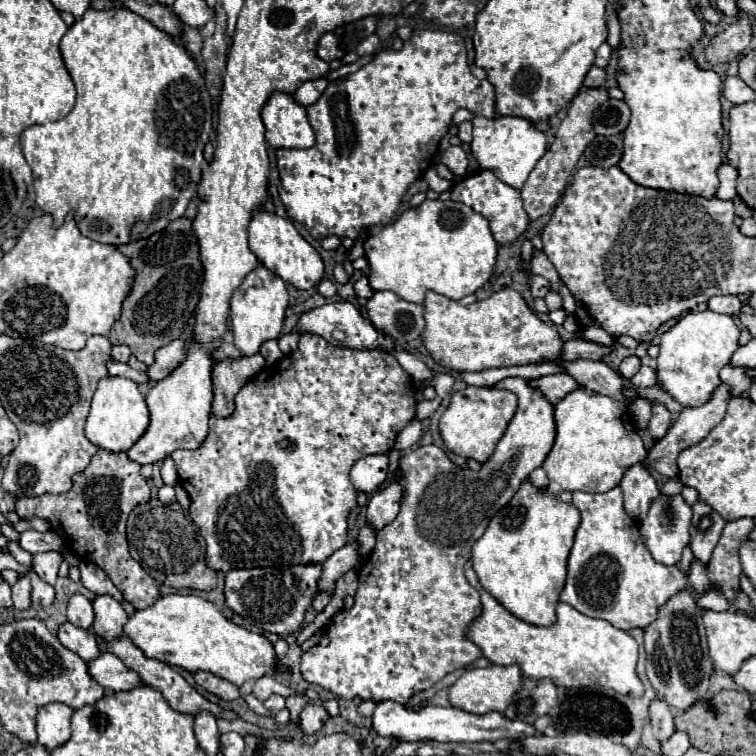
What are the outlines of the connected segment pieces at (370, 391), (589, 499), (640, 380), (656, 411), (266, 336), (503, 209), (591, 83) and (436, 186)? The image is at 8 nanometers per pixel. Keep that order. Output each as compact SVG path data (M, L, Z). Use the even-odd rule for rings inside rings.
M305 332L299 338L299 346L295 352L279 360L277 364L267 368L265 384L251 380L247 386L239 390L235 396L235 412L229 418L209 418L209 436L205 444L197 450L177 450L171 454L181 486L187 490L191 498L191 520L197 524L201 536L207 542L207 564L213 570L233 570L233 568L263 568L263 566L297 566L297 564L323 564L335 550L347 544L347 516L357 506L357 490L349 480L351 466L367 454L389 452L393 450L397 434L415 418L415 392L413 380L409 374L399 366L393 354L389 352L365 352L365 350L351 350L351 348L333 348L325 338Z
M613 488L603 494L589 494L589 492L573 492L573 506L581 512L581 524L575 534L575 544L569 554L567 566L567 582L561 592L561 602L571 604L585 616L601 618L611 622L615 628L633 630L645 628L657 618L657 610L681 588L687 586L687 576L677 566L663 566L649 556L645 548L639 526L633 518L629 518L623 510L623 492Z
M641 366L639 372L631 378L631 384L635 384L637 388L647 388L647 386L655 386L657 384L657 376L655 370L651 370L649 366Z
M655 402L653 404L653 416L649 420L649 434L651 434L651 438L653 440L661 440L667 434L669 426L671 426L671 414L669 414L669 410L663 404Z
M257 266L251 274L245 276L241 286L231 298L231 328L233 328L233 342L239 348L241 356L253 356L259 352L261 344L279 338L285 310L289 304L289 294L285 282L269 272L265 266Z
M481 170L479 174L467 176L467 178L463 178L461 182L457 182L457 184L451 188L451 200L463 202L463 204L471 206L475 212L483 214L483 216L489 220L491 232L493 232L493 236L495 236L495 240L497 240L499 244L509 244L509 242L513 242L513 240L519 238L519 236L527 230L527 226L529 226L529 218L525 216L519 190L515 190L515 188L511 188L509 184L501 182L501 180L499 180L493 172L489 172L489 170Z
M593 66L589 72L587 72L587 76L585 76L585 86L587 88L599 88L599 86L603 86L605 84L605 70L603 68L597 68L597 66Z
M431 166L431 168L425 172L425 180L427 180L429 188L435 190L437 194L441 194L441 192L445 192L445 190L451 188L451 182L445 180L445 178L441 178L441 176L435 172L435 166Z

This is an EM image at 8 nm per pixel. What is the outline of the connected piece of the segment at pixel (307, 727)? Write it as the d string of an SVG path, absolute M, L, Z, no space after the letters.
M309 704L303 708L301 712L301 730L305 734L313 734L317 730L321 730L321 726L325 724L325 720L329 718L329 712L323 708L323 706L317 706L317 704Z

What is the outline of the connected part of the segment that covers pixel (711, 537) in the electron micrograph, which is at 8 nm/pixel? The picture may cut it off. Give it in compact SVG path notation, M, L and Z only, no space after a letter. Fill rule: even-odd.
M705 502L693 504L693 520L689 532L691 532L691 550L699 562L703 564L709 562L723 528L725 520L709 504Z

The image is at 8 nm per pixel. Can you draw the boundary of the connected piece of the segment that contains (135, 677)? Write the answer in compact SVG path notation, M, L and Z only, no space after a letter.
M105 652L101 654L97 660L91 660L89 664L89 672L91 676L107 690L113 692L125 692L125 690L133 690L137 686L141 686L141 678L135 670L127 668L115 654Z

